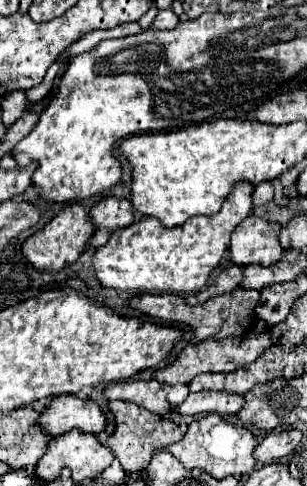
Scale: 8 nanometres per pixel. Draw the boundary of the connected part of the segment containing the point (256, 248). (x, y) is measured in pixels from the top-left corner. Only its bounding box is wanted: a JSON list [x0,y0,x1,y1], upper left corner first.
[231,215,283,265]

